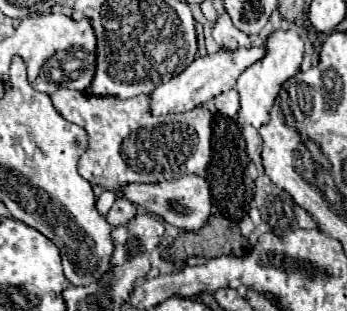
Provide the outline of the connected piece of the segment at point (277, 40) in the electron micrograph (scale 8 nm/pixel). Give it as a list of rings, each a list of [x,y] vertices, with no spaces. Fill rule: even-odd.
[[[281,30],[271,34],[265,40],[265,46],[269,48],[267,56],[261,58],[259,62],[255,62],[253,66],[249,66],[239,78],[237,78],[237,92],[241,98],[241,106],[239,106],[239,122],[245,126],[253,126],[253,128],[261,128],[263,124],[269,122],[269,110],[283,86],[285,80],[289,80],[291,76],[297,74],[301,60],[303,60],[303,42],[299,38],[297,32],[293,30]]]

